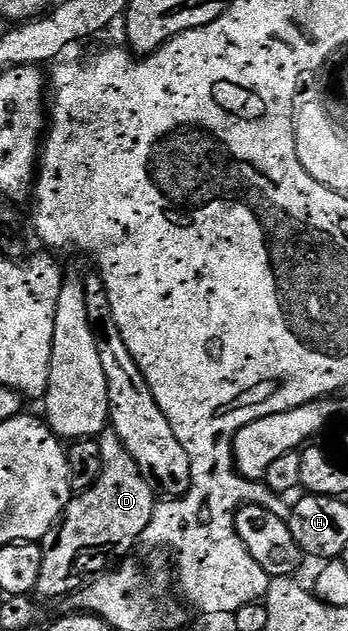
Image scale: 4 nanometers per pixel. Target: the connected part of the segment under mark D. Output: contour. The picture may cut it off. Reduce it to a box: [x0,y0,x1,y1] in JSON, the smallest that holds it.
[36,429,156,600]

